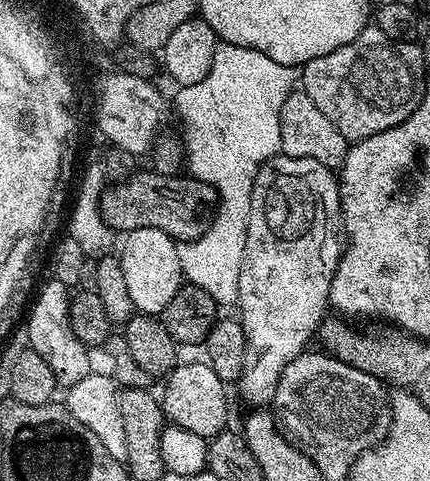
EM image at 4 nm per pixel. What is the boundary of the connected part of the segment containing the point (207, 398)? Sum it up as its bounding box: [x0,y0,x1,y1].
[160,362,229,438]

